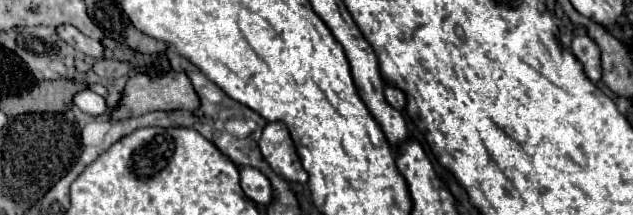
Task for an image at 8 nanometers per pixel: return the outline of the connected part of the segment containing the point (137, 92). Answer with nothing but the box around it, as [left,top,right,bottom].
[111,70,199,120]

